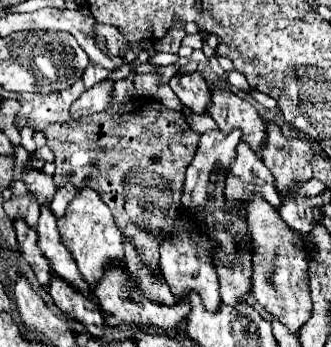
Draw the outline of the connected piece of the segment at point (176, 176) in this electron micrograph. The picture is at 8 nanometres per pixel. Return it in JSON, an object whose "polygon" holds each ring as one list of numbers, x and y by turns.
{"polygon":[[151,97,117,103,109,111,85,119,49,125,45,135,57,163,53,175,55,187,59,189,67,181,83,187,83,181,89,179,89,187,109,205,119,231,131,237,141,263,159,277,159,247,165,235,177,231,185,169,195,155,199,135,179,111,171,111]]}

